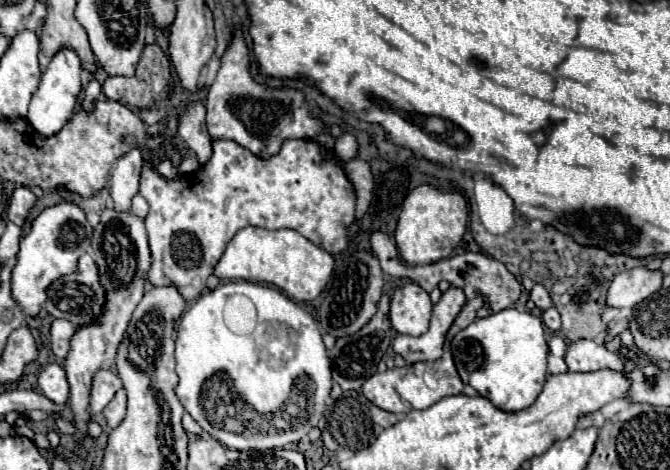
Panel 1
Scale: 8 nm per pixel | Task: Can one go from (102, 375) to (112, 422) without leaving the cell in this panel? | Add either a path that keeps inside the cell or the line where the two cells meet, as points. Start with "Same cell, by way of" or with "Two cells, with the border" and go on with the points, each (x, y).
Two cells, with the border (101, 415), (102, 411), (105, 409), (105, 406), (107, 406), (107, 404), (109, 404), (109, 402), (113, 400), (115, 394), (119, 390), (124, 389)

